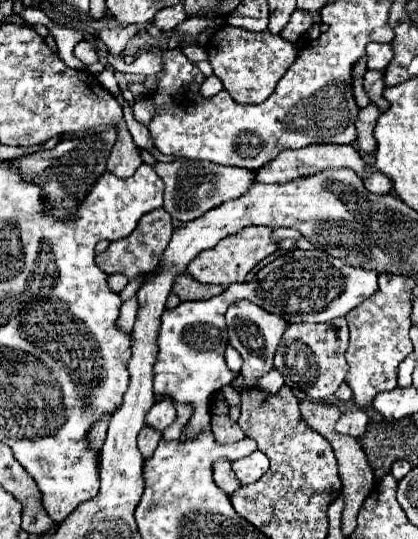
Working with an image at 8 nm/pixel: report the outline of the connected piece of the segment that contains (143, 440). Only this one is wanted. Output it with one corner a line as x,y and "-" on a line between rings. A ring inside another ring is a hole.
144,425
140,431
140,436
138,436
138,448
140,448
144,458
148,458
156,450
160,438
162,438
160,430

